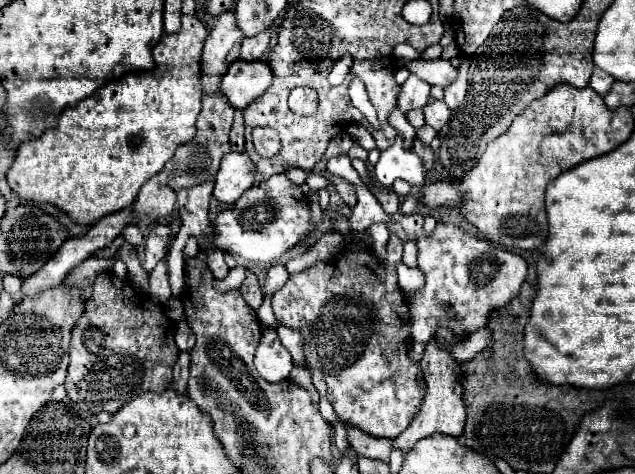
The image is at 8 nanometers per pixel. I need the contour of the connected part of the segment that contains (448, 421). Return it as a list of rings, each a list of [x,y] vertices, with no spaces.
[[[438,327],[438,331],[434,333],[434,337],[430,339],[430,343],[426,345],[422,361],[420,361],[420,367],[422,367],[422,373],[424,373],[424,379],[426,379],[426,395],[424,395],[422,407],[420,407],[418,415],[412,419],[410,427],[394,439],[394,447],[402,449],[404,453],[408,453],[410,447],[416,441],[424,439],[424,437],[430,437],[430,435],[436,435],[436,433],[458,437],[462,433],[462,429],[464,429],[464,421],[466,421],[464,387],[462,387],[460,375],[456,373],[456,371],[460,371],[462,363],[458,359],[454,359],[454,355],[450,353],[450,349],[440,347],[438,341],[444,341],[446,347],[452,347],[456,343],[464,343],[466,337],[456,335],[450,327]]]

